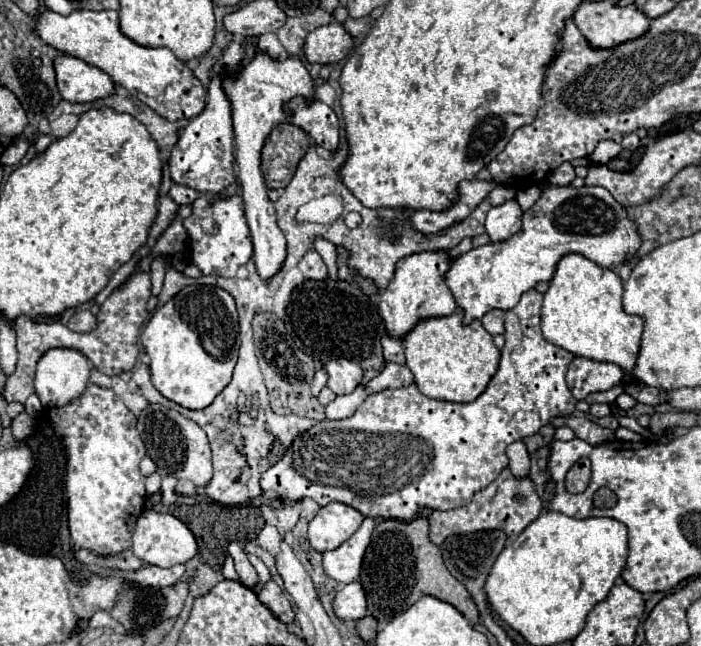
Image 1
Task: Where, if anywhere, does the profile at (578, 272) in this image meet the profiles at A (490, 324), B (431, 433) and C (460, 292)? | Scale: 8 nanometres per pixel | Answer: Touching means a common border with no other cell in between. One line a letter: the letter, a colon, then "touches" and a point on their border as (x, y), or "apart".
A: apart
B: touches (543, 334)
C: touches (581, 255)

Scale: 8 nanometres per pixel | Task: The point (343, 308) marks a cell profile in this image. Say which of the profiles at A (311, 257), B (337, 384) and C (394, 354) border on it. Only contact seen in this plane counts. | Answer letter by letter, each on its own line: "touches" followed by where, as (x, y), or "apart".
A: touches (317, 279)
B: touches (353, 361)
C: touches (382, 349)

